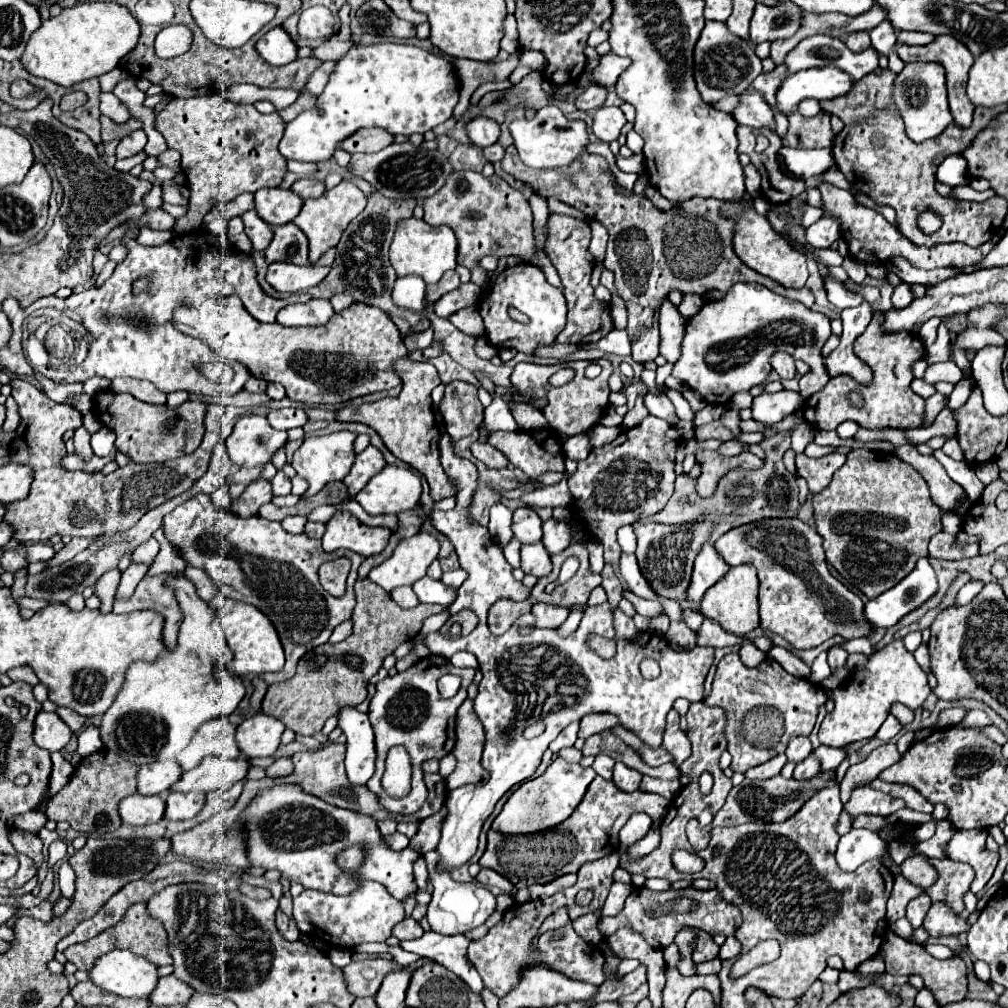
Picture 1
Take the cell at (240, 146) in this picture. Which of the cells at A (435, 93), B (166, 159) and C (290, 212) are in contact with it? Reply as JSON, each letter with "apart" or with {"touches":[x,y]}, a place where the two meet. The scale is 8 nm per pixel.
{"A":{"touches":[280,143]},"B":{"touches":[179,154]},"C":{"touches":[266,187]}}

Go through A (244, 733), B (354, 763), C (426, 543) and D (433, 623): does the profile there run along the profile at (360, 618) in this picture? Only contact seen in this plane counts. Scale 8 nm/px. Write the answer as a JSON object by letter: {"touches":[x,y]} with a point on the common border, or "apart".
{"A":{"touches":[273,716]},"B":{"touches":[346,707]},"C":{"touches":[378,585]},"D":{"touches":[427,617]}}

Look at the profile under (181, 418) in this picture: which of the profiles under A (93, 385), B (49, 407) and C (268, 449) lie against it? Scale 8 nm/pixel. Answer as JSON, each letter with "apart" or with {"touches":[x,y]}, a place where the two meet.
{"A":{"touches":[99,391]},"B":{"touches":[184,454]},"C":"apart"}

